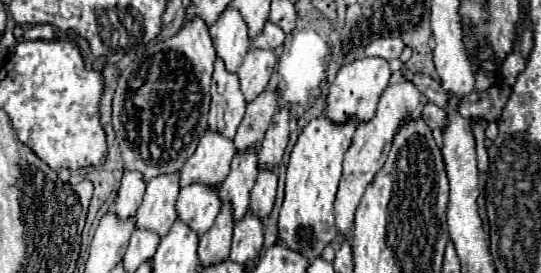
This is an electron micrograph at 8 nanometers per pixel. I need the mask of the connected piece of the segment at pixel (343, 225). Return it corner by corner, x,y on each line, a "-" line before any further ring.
405,80
401,84
389,84
387,90
379,98
375,116
367,122
357,124
353,142
351,142
347,154
345,154
345,160
343,160
343,178
341,178
341,184
339,184
337,198
335,198
335,224
337,224
339,234
349,234
349,228
353,224
353,214
355,214
355,210
357,210
357,206
363,198
363,192
365,192
367,184
383,168
395,134
411,118
413,110
419,106
421,98
423,98
423,94
409,80

